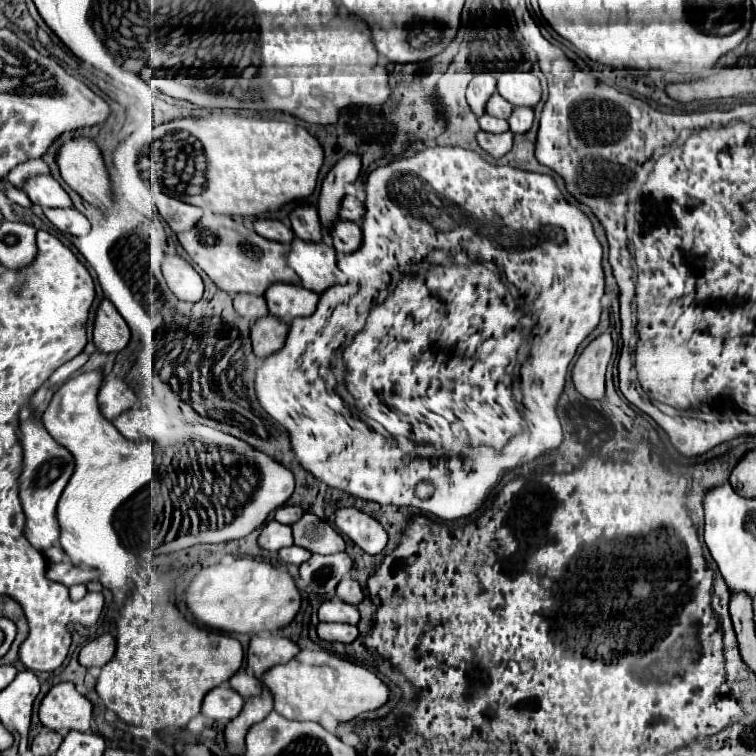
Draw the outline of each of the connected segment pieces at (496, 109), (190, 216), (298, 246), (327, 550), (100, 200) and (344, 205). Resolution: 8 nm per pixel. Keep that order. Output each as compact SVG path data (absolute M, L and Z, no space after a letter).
M492 94L492 98L488 100L488 104L486 104L486 112L488 114L492 114L492 116L496 116L496 118L508 118L508 114L512 114L512 104L510 102L506 102L500 94Z
M158 194L156 196L156 206L162 214L162 218L168 222L168 226L178 234L184 230L190 230L200 218L202 218L202 208L186 204L178 198Z
M294 238L288 250L288 266L300 276L300 284L316 294L324 292L328 286L334 286L336 282L344 282L344 274L336 266L336 250L324 242L306 242Z
M306 512L296 524L292 524L292 532L294 532L294 544L310 550L312 554L336 554L336 552L344 552L342 536L328 522L324 522L324 520L320 522L318 516L314 516L310 512Z
M74 136L70 140L66 140L56 154L56 162L60 168L60 174L64 178L64 182L78 192L84 200L88 200L90 204L108 210L112 206L112 190L110 190L110 180L108 180L108 172L102 160L102 154L96 146L96 142L92 138L86 136Z
M344 196L342 202L340 202L340 212L338 214L340 214L342 220L352 220L352 222L360 224L360 218L364 214L362 200L358 200L354 196Z

